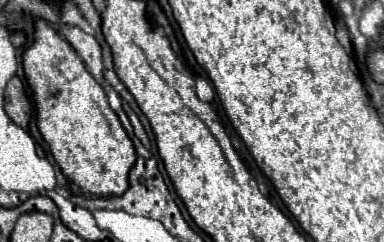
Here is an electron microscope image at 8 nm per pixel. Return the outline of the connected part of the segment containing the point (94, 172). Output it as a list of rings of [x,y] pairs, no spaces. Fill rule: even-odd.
[[[37,19],[35,21],[35,43],[25,51],[23,67],[25,67],[25,77],[29,81],[29,87],[33,91],[39,133],[49,143],[51,153],[53,153],[57,165],[61,167],[61,171],[65,173],[65,177],[85,193],[103,195],[103,197],[121,195],[127,189],[127,173],[135,161],[135,147],[133,147],[131,139],[127,137],[125,129],[121,127],[119,117],[109,107],[101,85],[85,69],[81,57],[57,33],[55,27],[51,27],[43,19]]]

